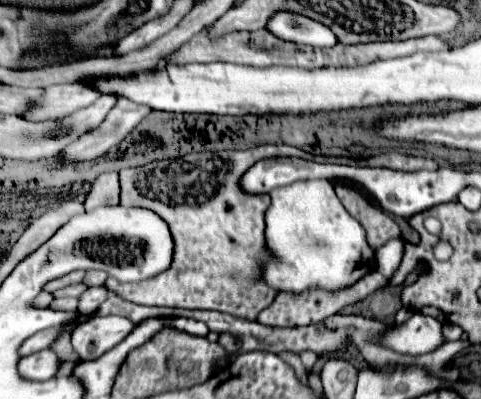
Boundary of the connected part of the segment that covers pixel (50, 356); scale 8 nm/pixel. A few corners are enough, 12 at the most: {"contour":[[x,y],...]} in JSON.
{"contour":[[47,350],[21,358],[19,376],[43,382],[55,376],[57,354]]}

